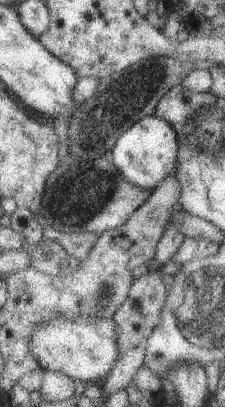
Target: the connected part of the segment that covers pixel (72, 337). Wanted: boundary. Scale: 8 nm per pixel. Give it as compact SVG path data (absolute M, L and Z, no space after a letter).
M60 316L53 322L37 326L30 340L30 349L45 371L59 371L72 379L101 386L117 364L119 335L113 319L103 317L71 319Z

